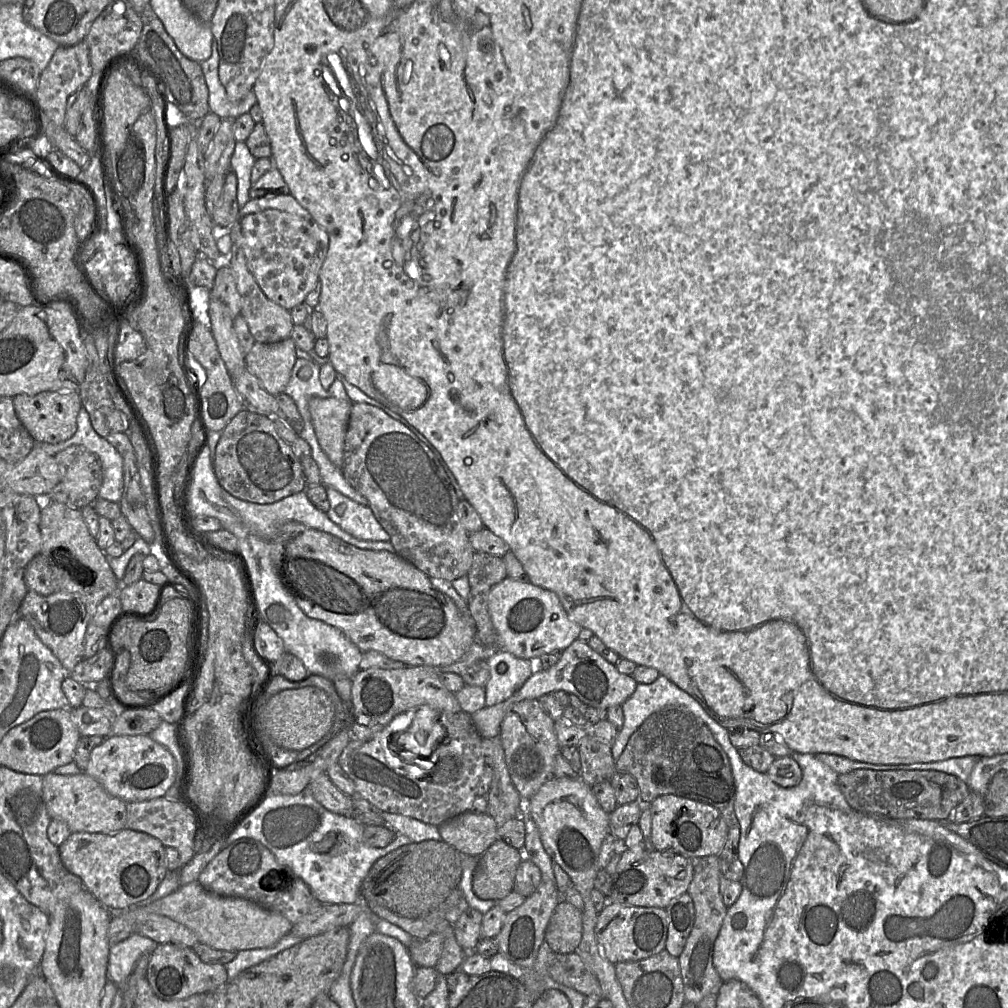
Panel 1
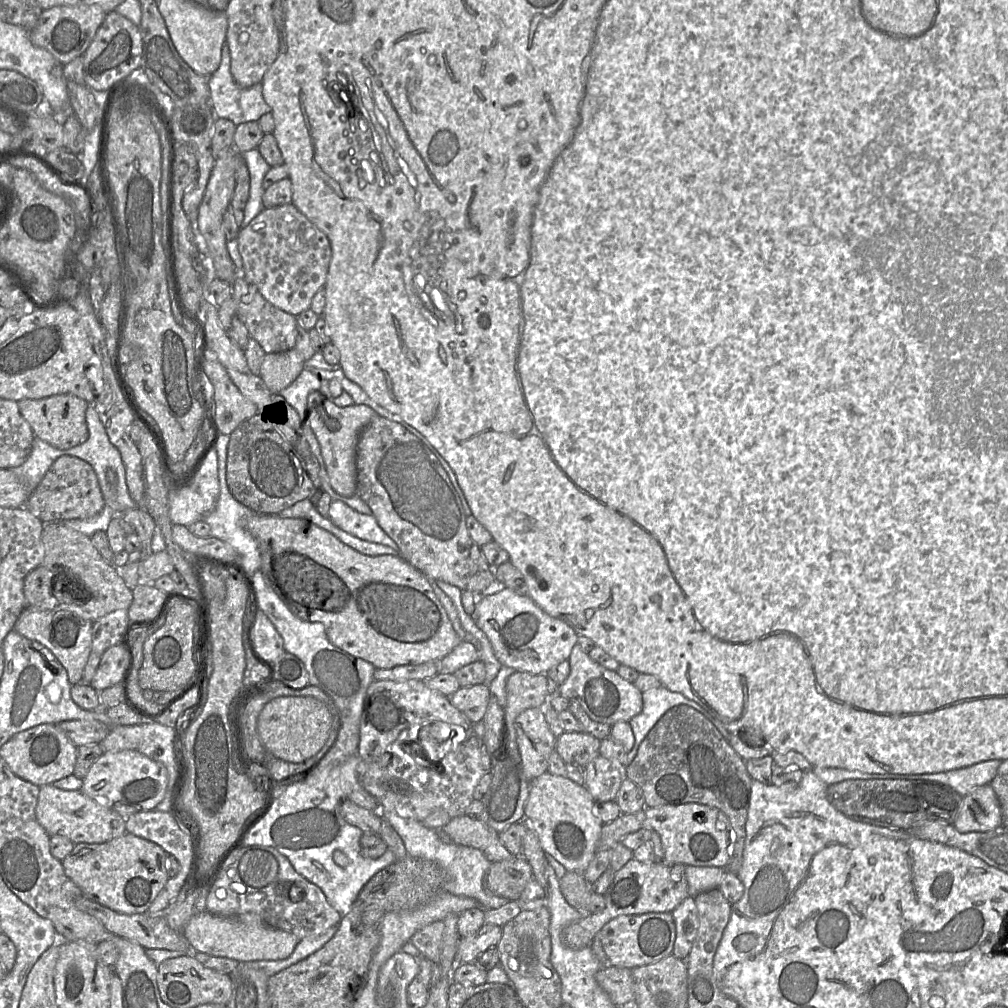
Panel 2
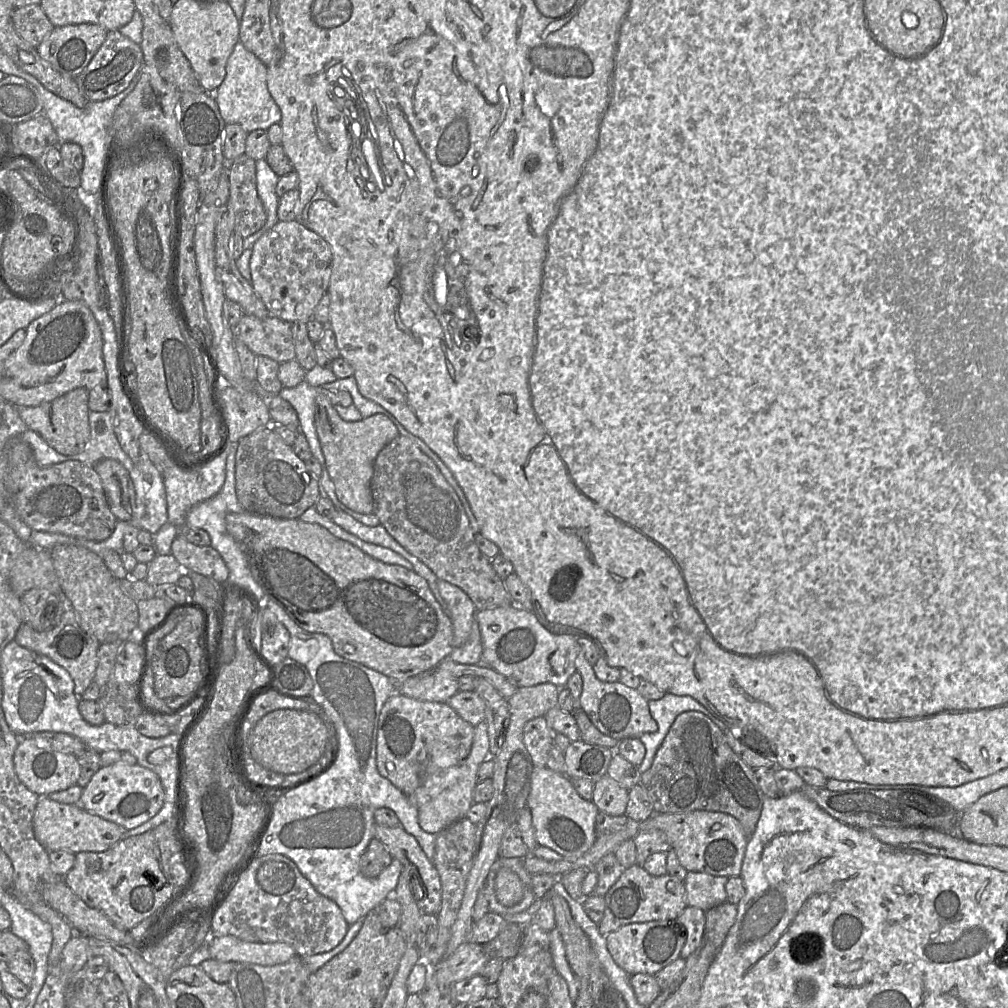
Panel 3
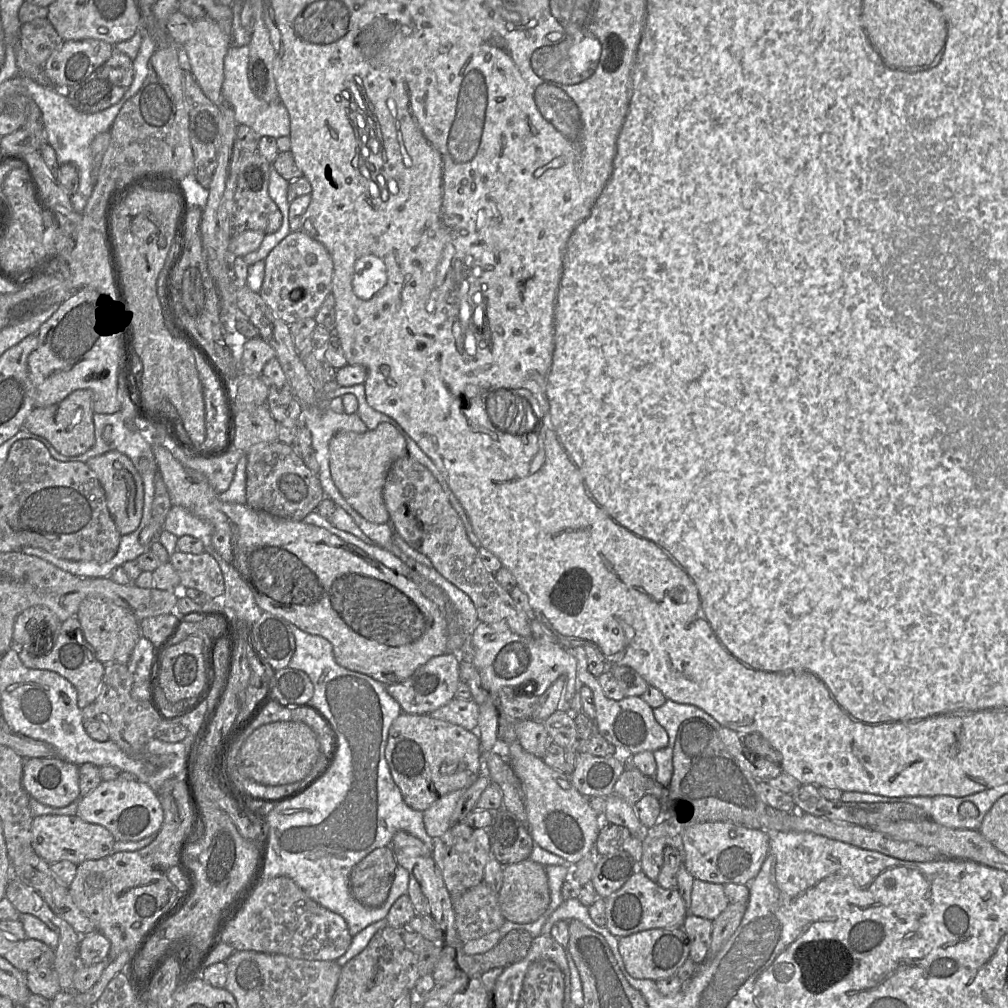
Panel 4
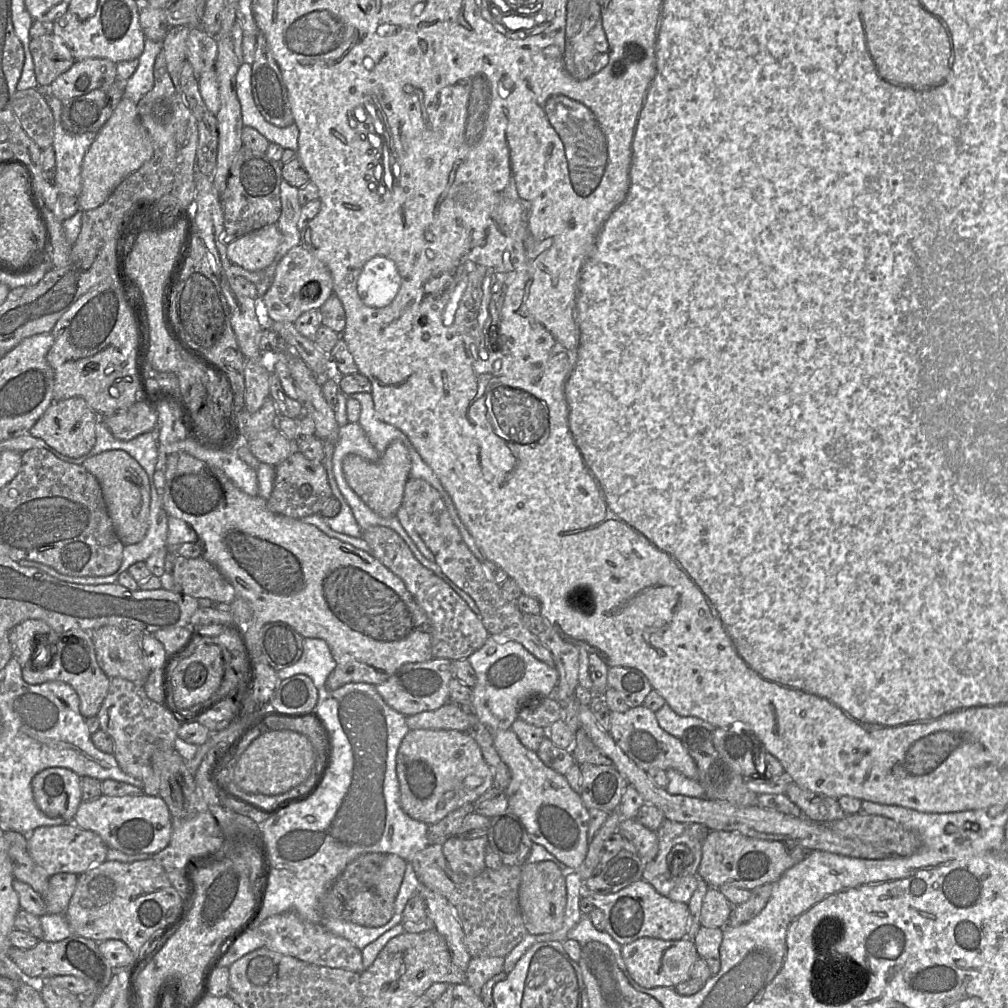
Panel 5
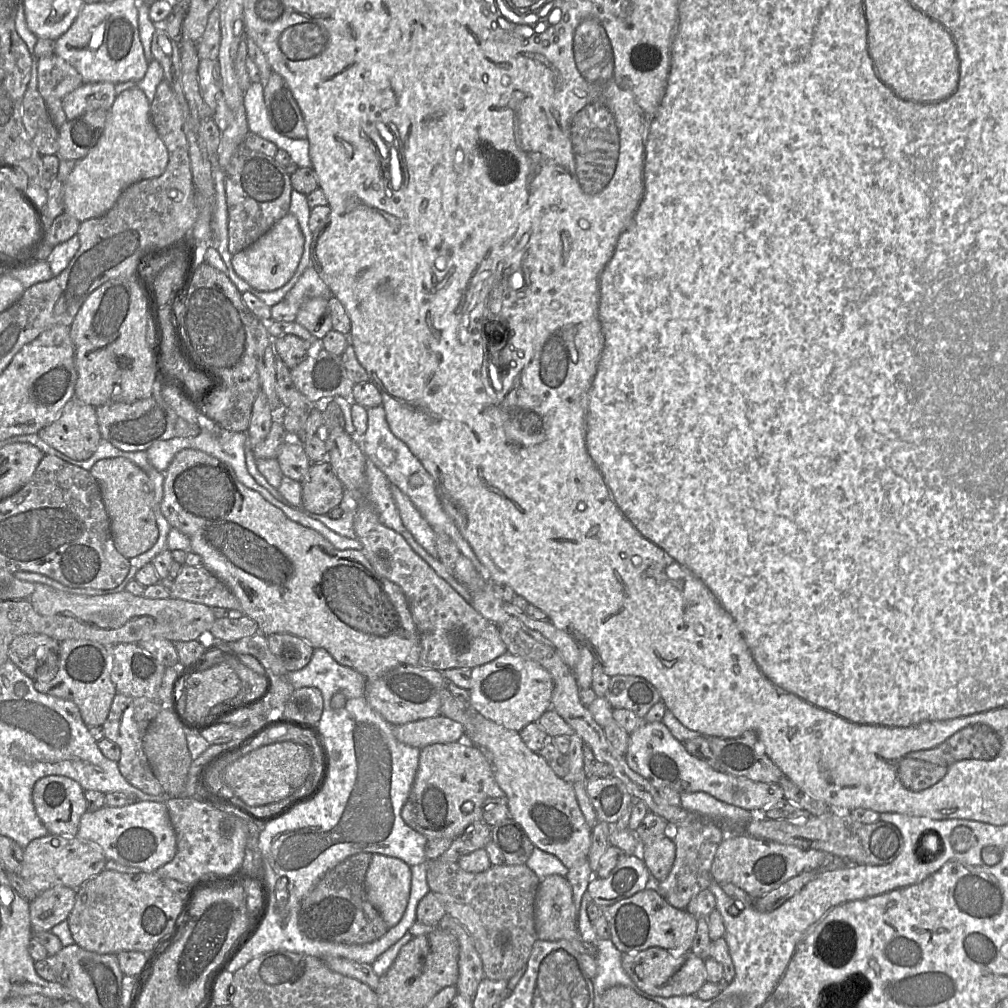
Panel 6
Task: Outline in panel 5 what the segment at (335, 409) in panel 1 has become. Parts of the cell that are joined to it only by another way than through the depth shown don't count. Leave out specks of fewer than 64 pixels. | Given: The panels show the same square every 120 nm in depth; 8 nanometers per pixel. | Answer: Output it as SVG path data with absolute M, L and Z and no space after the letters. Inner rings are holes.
M392 442L376 462L348 454L343 459L342 466L350 488L373 512L384 518L396 516L402 505L403 492L411 468L409 452L402 442Z

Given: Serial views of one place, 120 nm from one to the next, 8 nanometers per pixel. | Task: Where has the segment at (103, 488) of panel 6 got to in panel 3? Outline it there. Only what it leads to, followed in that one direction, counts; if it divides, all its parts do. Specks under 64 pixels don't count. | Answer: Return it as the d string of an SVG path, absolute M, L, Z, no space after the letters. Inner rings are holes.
M113 459L100 460L93 468L100 476L112 514L118 521L130 522L135 505L135 489L129 472Z

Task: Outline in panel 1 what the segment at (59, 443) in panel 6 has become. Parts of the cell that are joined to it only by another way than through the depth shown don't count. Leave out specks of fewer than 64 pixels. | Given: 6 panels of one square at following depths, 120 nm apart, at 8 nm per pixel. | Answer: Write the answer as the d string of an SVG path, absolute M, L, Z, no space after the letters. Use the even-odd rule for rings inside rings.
M43 391L35 395L19 394L12 398L14 411L36 443L56 444L70 439L77 430L77 416L82 407L78 391Z

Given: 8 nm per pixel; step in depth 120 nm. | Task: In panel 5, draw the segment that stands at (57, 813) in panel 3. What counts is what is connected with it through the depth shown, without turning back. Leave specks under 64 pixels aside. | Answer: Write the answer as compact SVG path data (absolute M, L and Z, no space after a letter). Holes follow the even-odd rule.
M74 823L38 827L26 836L26 839L31 858L49 877L57 873L73 873L79 876L106 861L108 847L101 837L77 827Z

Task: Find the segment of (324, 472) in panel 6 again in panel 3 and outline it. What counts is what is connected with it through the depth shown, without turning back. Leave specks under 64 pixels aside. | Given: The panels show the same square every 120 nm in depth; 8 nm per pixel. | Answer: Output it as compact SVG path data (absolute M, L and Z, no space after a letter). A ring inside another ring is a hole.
M272 426L259 428L251 434L241 438L237 443L235 454L235 489L239 503L246 512L257 513L260 515L268 515L275 518L283 519L299 519L299 517L310 507L315 506L318 499L321 497L319 479L315 478L311 471L306 466L305 462L301 460L294 452L293 447L288 445L274 430Z

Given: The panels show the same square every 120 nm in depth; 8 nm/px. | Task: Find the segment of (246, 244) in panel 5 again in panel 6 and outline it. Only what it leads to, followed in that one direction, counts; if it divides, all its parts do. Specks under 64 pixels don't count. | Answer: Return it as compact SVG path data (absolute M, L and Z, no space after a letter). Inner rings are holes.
M288 212L253 244L232 255L231 263L236 274L255 290L275 291L295 274L304 252L304 243L297 218Z

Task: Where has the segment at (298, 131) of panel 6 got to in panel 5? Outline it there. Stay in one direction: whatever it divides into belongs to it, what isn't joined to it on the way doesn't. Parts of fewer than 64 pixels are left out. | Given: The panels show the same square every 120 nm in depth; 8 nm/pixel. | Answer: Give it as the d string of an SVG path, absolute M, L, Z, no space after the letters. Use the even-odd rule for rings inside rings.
M258 29L256 35L255 57L251 64L251 88L255 104L270 124L285 128L295 123L291 111L288 92L282 78L281 71L272 56L264 34Z

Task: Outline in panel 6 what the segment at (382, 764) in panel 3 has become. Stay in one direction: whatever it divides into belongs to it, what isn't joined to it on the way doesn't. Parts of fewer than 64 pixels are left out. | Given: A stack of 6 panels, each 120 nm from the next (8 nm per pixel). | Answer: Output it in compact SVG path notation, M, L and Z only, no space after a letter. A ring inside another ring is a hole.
M465 740L437 743L420 749L415 779L404 804L404 822L428 839L454 840L469 826L482 821L482 805L488 798L505 795L495 780L486 753Z

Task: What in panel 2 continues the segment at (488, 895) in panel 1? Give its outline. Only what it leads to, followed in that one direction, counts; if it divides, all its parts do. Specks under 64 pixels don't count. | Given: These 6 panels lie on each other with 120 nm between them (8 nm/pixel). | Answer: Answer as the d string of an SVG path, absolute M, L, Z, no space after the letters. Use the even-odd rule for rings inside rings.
M523 856L492 862L483 879L485 890L490 893L518 901L527 883L534 878L528 861Z

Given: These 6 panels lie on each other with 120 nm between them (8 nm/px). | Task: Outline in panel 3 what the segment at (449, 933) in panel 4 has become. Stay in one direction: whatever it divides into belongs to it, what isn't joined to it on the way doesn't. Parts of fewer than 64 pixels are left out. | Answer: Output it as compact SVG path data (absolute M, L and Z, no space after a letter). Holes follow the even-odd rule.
M376 824L375 838L389 850L393 859L398 860L411 877L411 888L416 904L422 914L437 916L442 905L442 888L439 873L430 861L415 837L408 834L402 827L390 828Z

